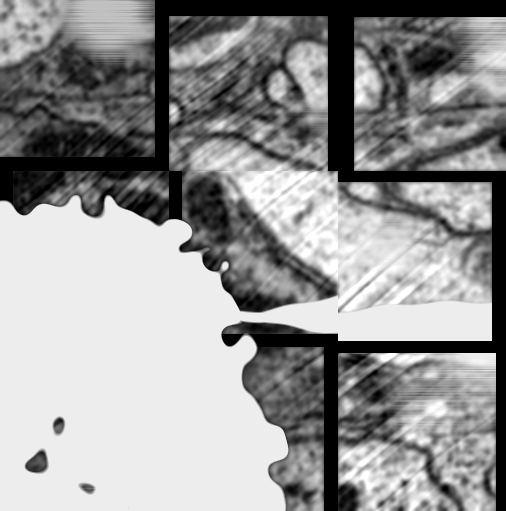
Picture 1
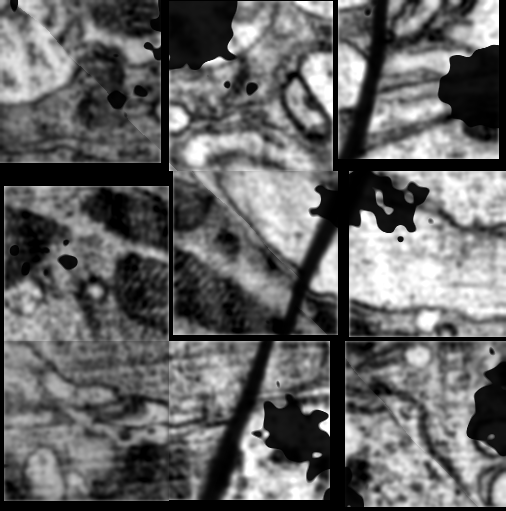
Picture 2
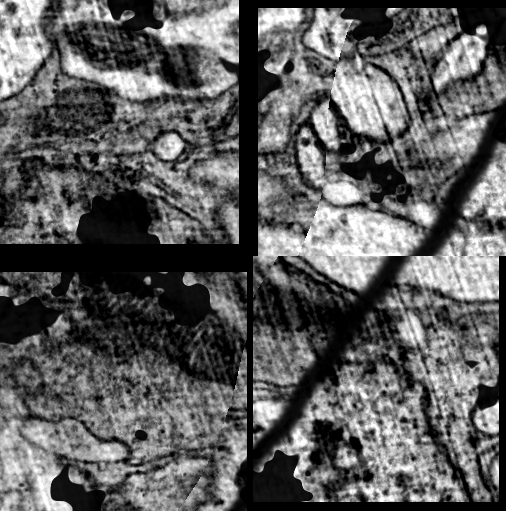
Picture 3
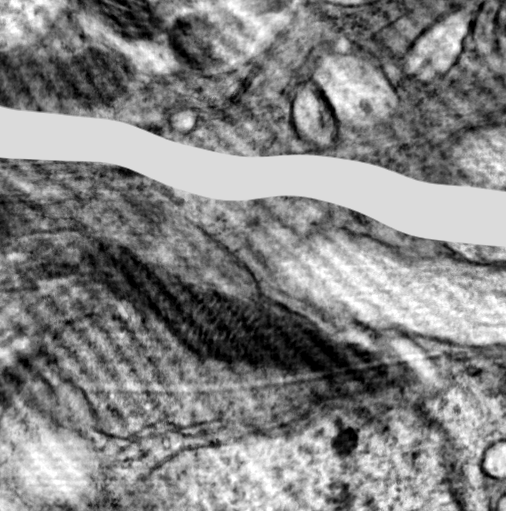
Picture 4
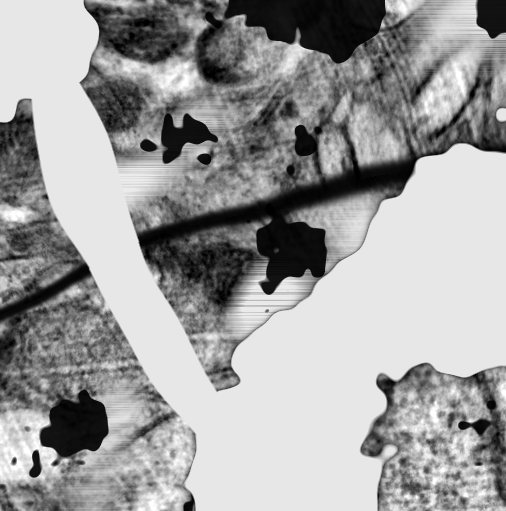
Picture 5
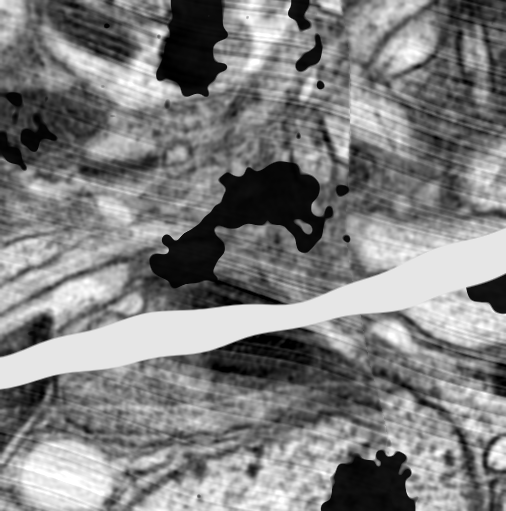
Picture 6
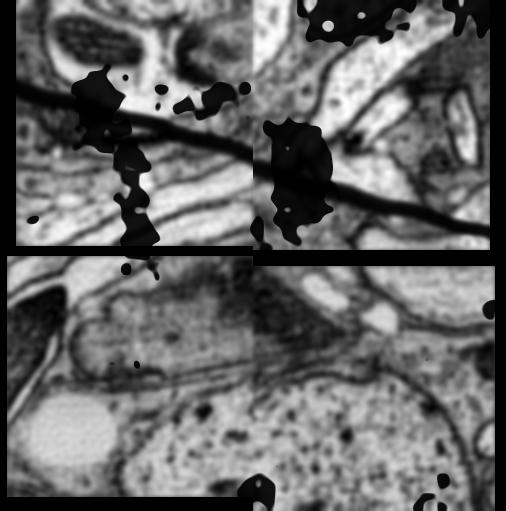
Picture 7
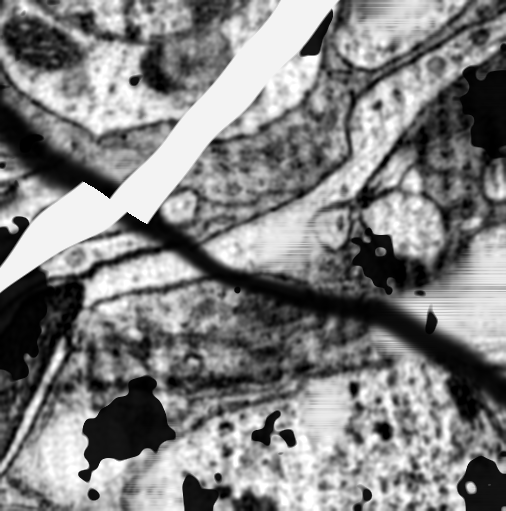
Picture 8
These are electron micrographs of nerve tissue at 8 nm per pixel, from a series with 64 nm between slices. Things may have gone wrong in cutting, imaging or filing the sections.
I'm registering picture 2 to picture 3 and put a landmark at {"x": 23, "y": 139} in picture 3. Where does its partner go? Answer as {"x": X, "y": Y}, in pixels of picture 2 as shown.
{"x": 52, "y": 136}

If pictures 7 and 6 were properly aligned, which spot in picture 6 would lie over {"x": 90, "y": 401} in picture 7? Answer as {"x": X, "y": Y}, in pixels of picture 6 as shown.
{"x": 85, "y": 449}

